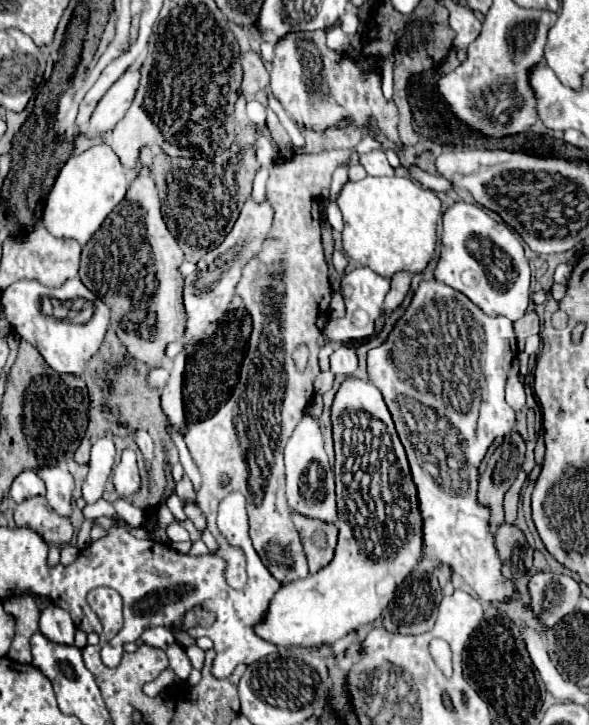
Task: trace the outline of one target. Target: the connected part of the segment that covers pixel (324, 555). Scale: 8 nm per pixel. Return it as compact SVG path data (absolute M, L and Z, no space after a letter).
M292 514L292 520L302 538L310 574L316 574L324 566L328 566L334 558L338 528L334 524L312 520L312 518L306 518L300 514Z

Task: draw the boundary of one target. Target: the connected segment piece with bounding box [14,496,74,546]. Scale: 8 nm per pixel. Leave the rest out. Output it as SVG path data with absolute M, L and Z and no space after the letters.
M34 496L34 498L28 498L20 504L16 504L14 522L16 522L16 526L26 526L26 528L32 528L34 532L42 534L42 538L48 546L68 544L74 534L70 520L58 516L50 508L50 504L46 502L44 496Z

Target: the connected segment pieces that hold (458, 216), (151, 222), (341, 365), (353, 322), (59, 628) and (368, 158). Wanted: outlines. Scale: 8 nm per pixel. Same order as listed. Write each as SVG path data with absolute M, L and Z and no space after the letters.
M462 200L454 202L442 216L442 248L436 260L434 278L452 286L454 290L466 294L480 310L488 316L506 316L512 322L522 318L530 304L530 268L524 256L520 236L502 220L496 220L478 204L466 204Z
M140 170L132 188L82 248L80 280L110 308L110 326L126 350L150 366L160 366L164 346L182 338L184 332L184 280L178 274L184 254L162 220L150 172Z
M342 344L340 348L336 348L334 354L330 356L330 368L334 374L342 374L342 376L354 374L358 368L356 348L350 344Z
M360 266L352 272L348 272L342 278L342 286L340 286L340 292L346 302L346 316L340 318L338 324L330 324L330 322L326 324L326 328L324 328L326 342L354 342L354 340L364 340L364 338L372 336L374 322L380 316L382 302L384 302L384 296L388 290L390 290L390 280L376 274L374 270L370 270L366 266Z
M50 604L46 610L42 610L42 614L40 614L40 632L56 644L74 646L76 626L74 626L70 614L60 606Z
M382 150L376 152L368 152L360 156L360 164L366 168L366 172L370 176L394 176L394 168L390 166L386 154Z

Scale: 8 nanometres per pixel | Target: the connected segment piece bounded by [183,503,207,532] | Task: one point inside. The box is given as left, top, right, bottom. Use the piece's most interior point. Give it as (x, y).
(193, 512)

